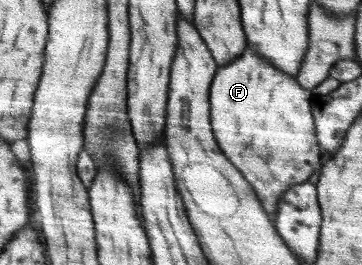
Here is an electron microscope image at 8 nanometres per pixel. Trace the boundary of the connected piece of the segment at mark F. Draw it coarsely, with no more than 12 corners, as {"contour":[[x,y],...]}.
{"contour":[[246,48],[218,65],[218,147],[275,222],[320,172],[311,90]]}

